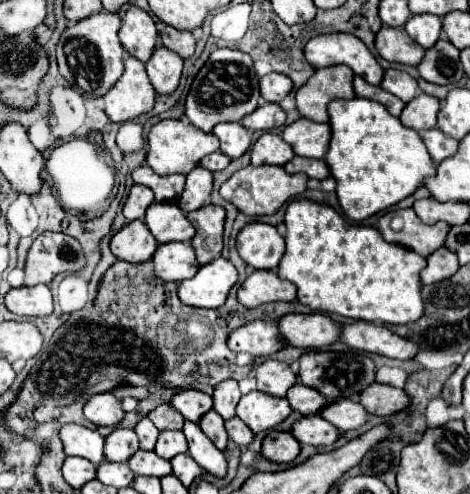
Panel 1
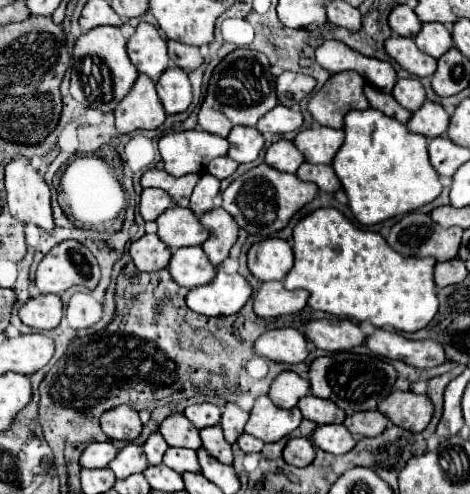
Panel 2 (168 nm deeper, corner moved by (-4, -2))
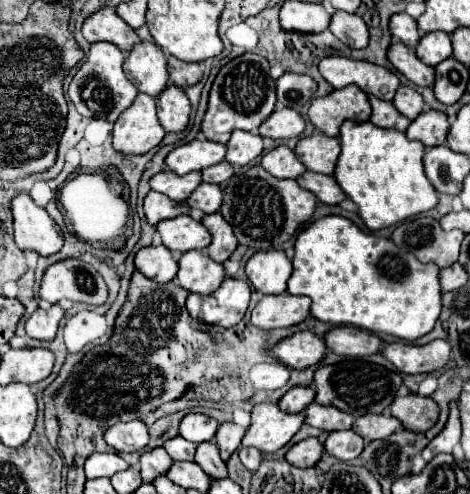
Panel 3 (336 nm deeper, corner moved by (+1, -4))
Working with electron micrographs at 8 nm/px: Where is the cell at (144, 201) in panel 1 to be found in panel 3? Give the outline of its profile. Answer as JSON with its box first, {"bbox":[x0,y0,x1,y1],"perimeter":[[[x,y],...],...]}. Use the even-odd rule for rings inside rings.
{"bbox":[143,192,181,226],"perimeter":[[[149,192],[145,202],[143,202],[143,210],[147,216],[147,222],[151,226],[157,226],[161,220],[167,218],[175,218],[181,214],[181,204],[177,204],[175,200],[169,200],[165,194],[159,192]]]}

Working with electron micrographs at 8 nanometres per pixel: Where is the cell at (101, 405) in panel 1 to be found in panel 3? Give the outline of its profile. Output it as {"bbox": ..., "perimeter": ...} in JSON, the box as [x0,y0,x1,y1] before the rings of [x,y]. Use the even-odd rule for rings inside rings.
{"bbox":[105,420,149,452],"perimeter":[[[141,420],[115,424],[105,432],[105,442],[117,452],[137,452],[149,444],[149,432]]]}

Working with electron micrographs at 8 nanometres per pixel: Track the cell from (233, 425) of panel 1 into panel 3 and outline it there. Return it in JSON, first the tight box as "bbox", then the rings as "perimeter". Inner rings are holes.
{"bbox":[239,448,261,472],"perimeter":[[[241,448],[241,450],[239,450],[239,458],[241,458],[241,462],[243,462],[251,472],[257,472],[257,470],[259,470],[261,452],[259,452],[257,448]]]}

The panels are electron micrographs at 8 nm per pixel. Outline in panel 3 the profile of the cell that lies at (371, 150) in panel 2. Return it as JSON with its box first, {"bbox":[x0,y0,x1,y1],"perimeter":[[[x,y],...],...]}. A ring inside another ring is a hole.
{"bbox":[335,122,439,230],"perimeter":[[[343,122],[341,156],[335,168],[335,180],[343,192],[359,206],[359,216],[369,230],[389,228],[405,218],[417,216],[437,206],[439,194],[423,172],[425,146],[407,140],[397,130],[383,130],[371,122]]]}

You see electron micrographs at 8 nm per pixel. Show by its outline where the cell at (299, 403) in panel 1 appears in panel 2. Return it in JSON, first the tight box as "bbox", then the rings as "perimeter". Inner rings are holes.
{"bbox":[298,394,344,424],"perimeter":[[[306,394],[298,400],[298,408],[304,418],[316,422],[316,424],[342,424],[344,422],[344,410],[334,406],[334,402],[328,402],[324,398],[314,398],[312,394]]]}

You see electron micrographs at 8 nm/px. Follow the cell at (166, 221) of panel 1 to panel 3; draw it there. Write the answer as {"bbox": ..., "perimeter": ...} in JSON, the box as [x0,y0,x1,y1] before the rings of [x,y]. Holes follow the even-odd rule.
{"bbox":[157,216,211,254],"perimeter":[[[177,216],[163,220],[157,224],[157,232],[161,234],[163,244],[177,254],[189,250],[203,250],[211,242],[209,230],[191,216]]]}

